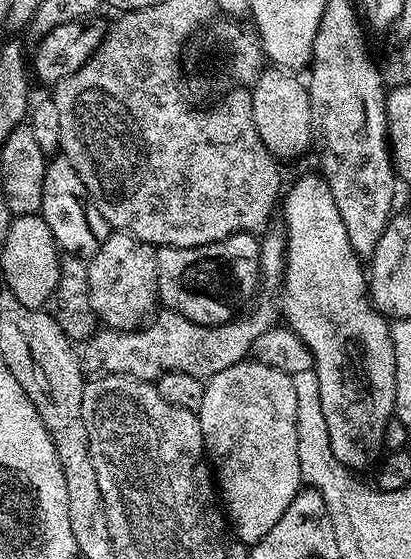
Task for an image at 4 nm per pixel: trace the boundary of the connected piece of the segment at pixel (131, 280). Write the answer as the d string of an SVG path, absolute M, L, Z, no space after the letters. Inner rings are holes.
M112 231L88 261L90 303L107 328L131 331L143 326L153 312L152 304L158 301L156 251L157 246L140 241L134 235Z

